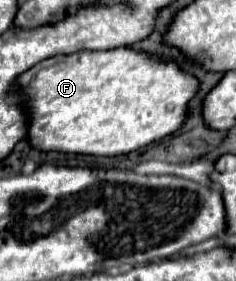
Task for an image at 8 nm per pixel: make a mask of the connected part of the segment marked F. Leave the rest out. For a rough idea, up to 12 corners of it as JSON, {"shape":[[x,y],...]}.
{"shape":[[134,48],[18,82],[38,150],[118,156],[182,128],[200,80]]}

